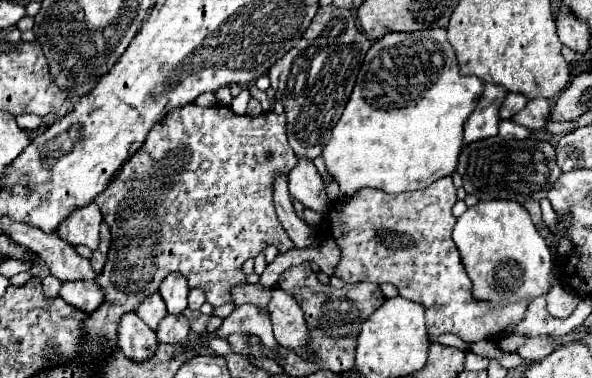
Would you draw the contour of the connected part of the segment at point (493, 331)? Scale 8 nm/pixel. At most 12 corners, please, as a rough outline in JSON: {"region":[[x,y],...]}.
{"region":[[450,176],[360,190],[320,230],[344,282],[394,284],[430,334],[494,340],[528,302],[490,308],[452,242]]}

